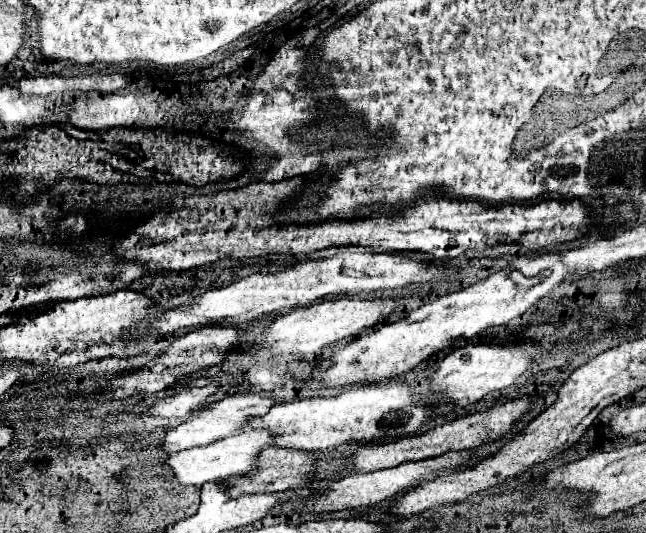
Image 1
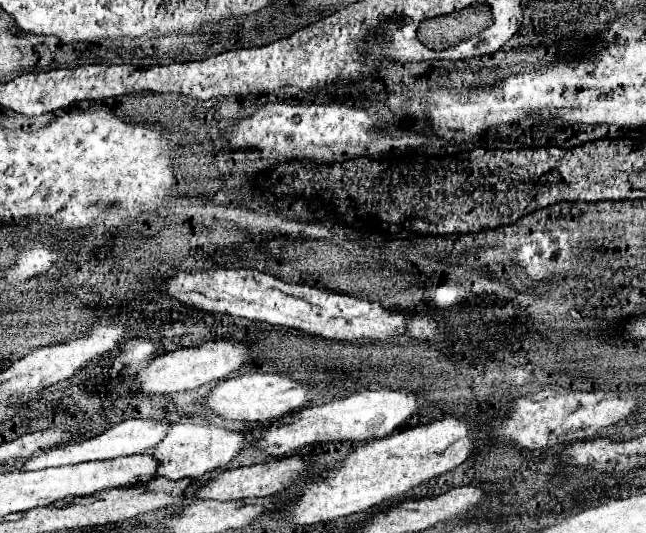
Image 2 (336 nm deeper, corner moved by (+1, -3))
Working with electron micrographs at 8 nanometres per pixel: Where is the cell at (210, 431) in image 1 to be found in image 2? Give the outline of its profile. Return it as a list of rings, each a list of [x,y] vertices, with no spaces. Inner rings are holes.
[[[126,419],[122,423],[116,423],[114,427],[106,429],[102,435],[96,435],[84,443],[70,443],[62,447],[52,447],[50,451],[40,451],[38,455],[32,455],[22,463],[22,471],[36,471],[36,469],[46,469],[46,467],[60,467],[60,465],[74,465],[82,461],[102,461],[102,459],[112,459],[120,455],[134,455],[134,453],[146,453],[152,445],[156,445],[166,431],[170,429],[170,423],[160,423],[154,419]]]

